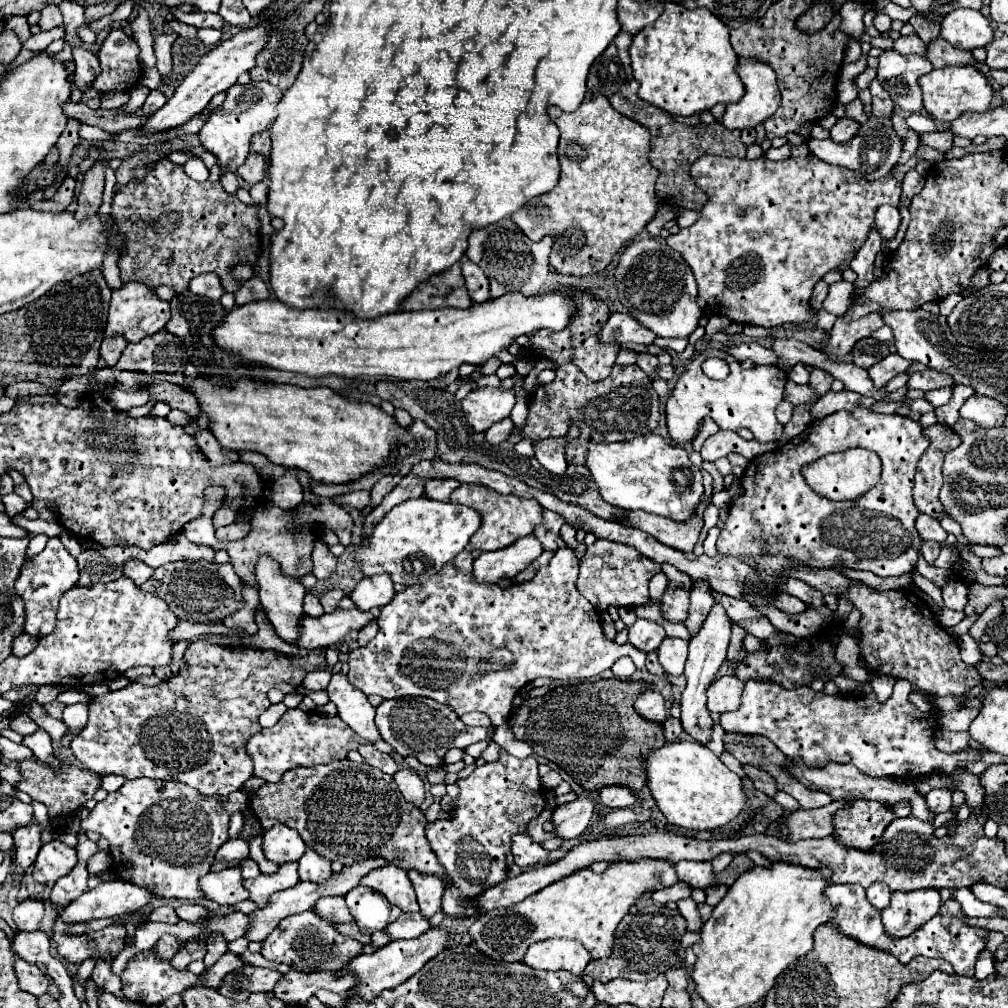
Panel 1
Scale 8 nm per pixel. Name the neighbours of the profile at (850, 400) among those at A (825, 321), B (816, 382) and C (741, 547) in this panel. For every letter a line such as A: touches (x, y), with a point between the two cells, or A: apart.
A: apart
B: touches (823, 394)
C: touches (839, 410)

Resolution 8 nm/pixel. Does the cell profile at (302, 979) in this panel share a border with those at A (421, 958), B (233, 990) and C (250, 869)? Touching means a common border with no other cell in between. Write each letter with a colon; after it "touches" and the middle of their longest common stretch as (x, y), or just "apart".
A: touches (351, 975)
B: touches (276, 981)
C: apart

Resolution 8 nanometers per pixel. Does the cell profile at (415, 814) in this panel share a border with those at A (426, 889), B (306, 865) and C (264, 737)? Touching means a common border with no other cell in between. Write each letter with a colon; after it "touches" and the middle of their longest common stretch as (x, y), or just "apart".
A: touches (425, 872)
B: touches (319, 853)
C: touches (305, 767)

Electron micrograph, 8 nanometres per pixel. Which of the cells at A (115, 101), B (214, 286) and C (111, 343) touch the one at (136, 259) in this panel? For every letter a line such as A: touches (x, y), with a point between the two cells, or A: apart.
A: apart
B: touches (212, 274)
C: apart

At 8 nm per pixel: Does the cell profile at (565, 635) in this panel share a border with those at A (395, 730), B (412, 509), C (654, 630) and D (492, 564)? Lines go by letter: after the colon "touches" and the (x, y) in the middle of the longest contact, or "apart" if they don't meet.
A: touches (426, 697)
B: touches (437, 571)
C: touches (638, 648)
D: touches (478, 581)

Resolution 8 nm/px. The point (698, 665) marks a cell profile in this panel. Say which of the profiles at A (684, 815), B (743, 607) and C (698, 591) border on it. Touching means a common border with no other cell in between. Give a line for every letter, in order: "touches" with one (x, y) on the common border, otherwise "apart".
A: touches (698, 743)
B: touches (724, 610)
C: touches (703, 622)

